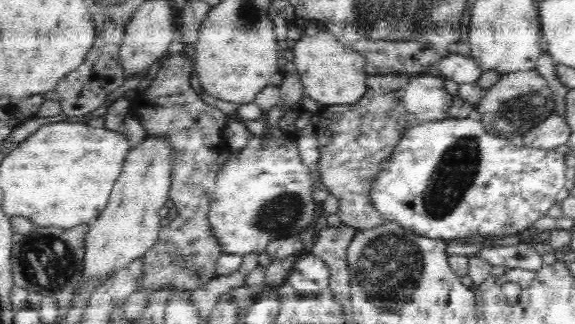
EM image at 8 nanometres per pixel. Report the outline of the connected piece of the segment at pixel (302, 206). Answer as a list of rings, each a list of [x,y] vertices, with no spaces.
[[[268,132],[258,137],[252,135],[247,145],[240,150],[230,151],[229,159],[218,171],[213,200],[209,205],[208,221],[213,235],[217,237],[221,253],[224,254],[264,254],[268,244],[274,240],[299,237],[311,227],[316,216],[316,202],[312,189],[316,186],[310,169],[302,159],[293,137],[283,146],[275,141],[275,135]]]

